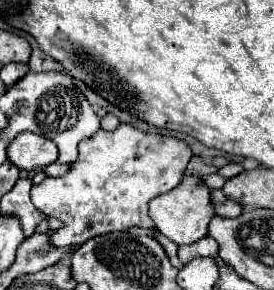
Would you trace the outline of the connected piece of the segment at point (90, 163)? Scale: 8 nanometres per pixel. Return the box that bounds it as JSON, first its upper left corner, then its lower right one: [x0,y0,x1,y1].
[32,124,192,248]

